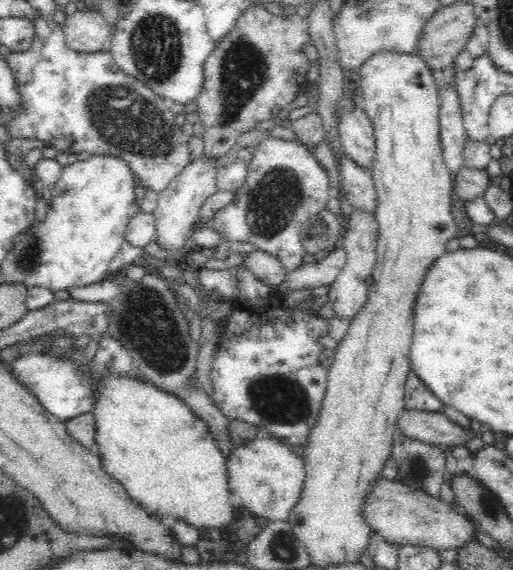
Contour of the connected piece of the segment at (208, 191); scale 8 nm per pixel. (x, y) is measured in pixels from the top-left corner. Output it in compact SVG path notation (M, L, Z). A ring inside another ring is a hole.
M204 153L199 157L193 158L183 171L171 181L171 183L159 194L157 207L152 213L156 219L156 238L163 249L185 250L188 243L189 229L199 220L201 206L213 194L219 191L217 187L217 171L221 169L220 161L222 157L213 159Z

